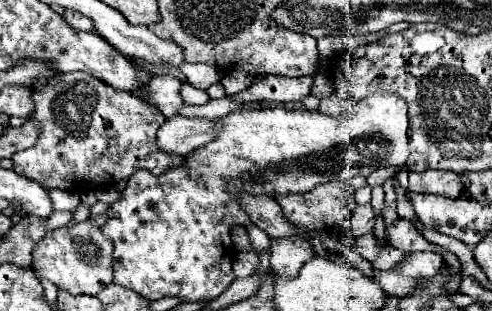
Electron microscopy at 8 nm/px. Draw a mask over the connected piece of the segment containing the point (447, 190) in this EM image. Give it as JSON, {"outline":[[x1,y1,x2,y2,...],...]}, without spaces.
{"outline":[[424,171,424,173,410,173,408,191,416,193,436,193,444,197,458,199,462,193,462,179,454,171]]}

